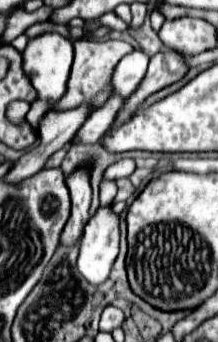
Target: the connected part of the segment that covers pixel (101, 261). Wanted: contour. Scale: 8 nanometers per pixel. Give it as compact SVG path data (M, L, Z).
M100 206L84 226L80 238L78 270L90 284L102 284L110 274L118 256L118 238L118 214L112 212L112 206Z

